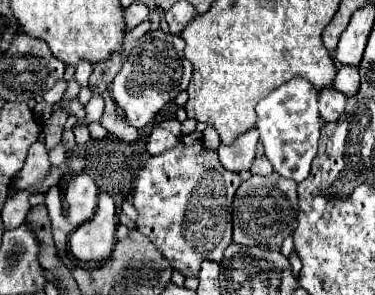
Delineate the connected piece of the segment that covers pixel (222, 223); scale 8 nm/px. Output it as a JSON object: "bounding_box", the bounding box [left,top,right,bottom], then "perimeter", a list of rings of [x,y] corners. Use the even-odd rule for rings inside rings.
{"bounding_box":[133,140,241,276],"perimeter":[[[197,140],[191,146],[179,144],[175,148],[169,148],[167,152],[161,152],[159,156],[149,156],[147,164],[141,168],[135,180],[135,192],[133,192],[133,206],[139,212],[137,230],[145,234],[159,248],[159,252],[169,260],[169,264],[175,270],[179,270],[183,276],[197,276],[201,260],[221,262],[225,248],[233,242],[231,204],[239,184],[241,184],[239,174],[225,170],[223,164],[219,164],[217,152],[205,148],[203,140]]]}

